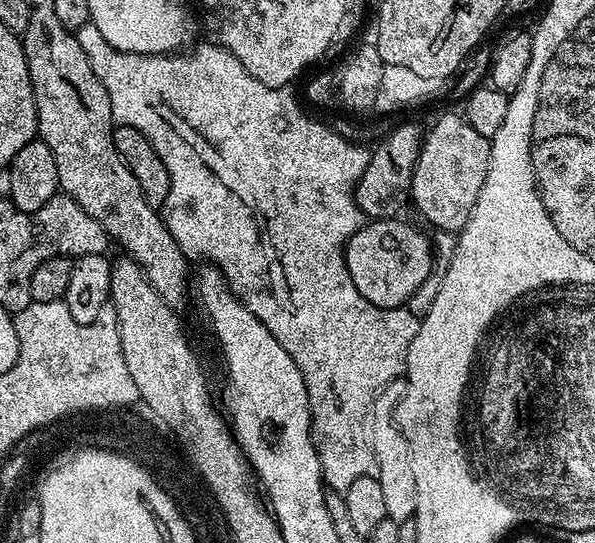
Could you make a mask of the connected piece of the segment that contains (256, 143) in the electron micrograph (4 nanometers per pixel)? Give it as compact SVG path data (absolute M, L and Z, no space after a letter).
M91 22L85 23L75 33L87 61L91 61L91 69L95 69L95 77L103 81L103 89L107 89L107 97L111 101L111 113L113 122L119 127L139 129L151 145L155 145L155 153L167 165L167 177L171 177L171 193L167 193L167 201L163 208L165 227L172 231L175 241L181 244L181 251L190 260L205 259L206 264L212 265L221 272L225 283L229 286L233 296L291 353L291 361L299 365L299 373L303 373L303 381L307 385L307 397L309 398L309 416L313 422L313 444L317 450L317 456L321 462L321 477L325 480L326 488L330 491L343 493L351 489L351 485L359 477L372 475L375 471L373 462L373 448L370 436L365 435L365 418L370 418L373 410L373 402L377 395L393 379L400 379L405 375L405 362L411 341L415 341L415 333L419 326L418 316L413 316L405 307L380 307L371 305L359 289L355 289L355 281L351 281L351 273L345 264L345 244L351 236L363 226L363 216L357 204L357 182L363 177L363 169L367 169L371 154L368 146L360 143L350 143L341 134L334 131L332 126L320 123L317 119L305 115L303 108L297 104L293 96L294 88L268 87L263 81L255 81L243 65L239 65L239 57L235 57L227 48L222 47L220 42L198 42L192 49L184 53L170 53L168 55L128 55L125 51L119 51L107 45L103 33L95 29Z

